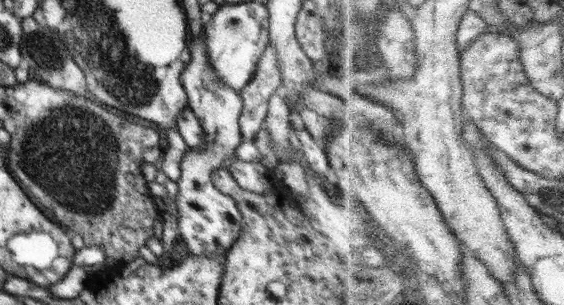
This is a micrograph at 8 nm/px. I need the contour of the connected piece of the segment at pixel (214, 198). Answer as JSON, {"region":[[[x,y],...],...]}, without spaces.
{"region":[[[204,32],[197,38],[190,38],[190,61],[180,77],[181,88],[187,95],[187,107],[199,118],[205,134],[202,149],[188,149],[184,153],[177,182],[178,239],[187,246],[191,256],[225,255],[240,236],[243,226],[243,216],[234,199],[220,192],[212,182],[212,173],[235,154],[235,148],[243,141],[239,127],[243,98],[224,85],[209,65],[206,41]]]}

